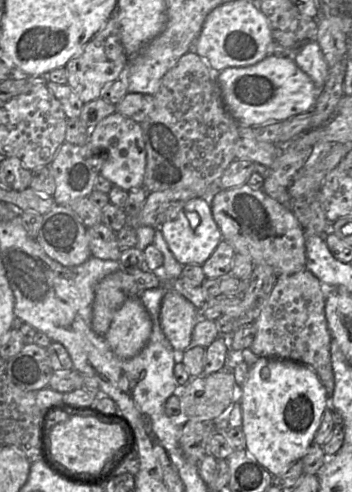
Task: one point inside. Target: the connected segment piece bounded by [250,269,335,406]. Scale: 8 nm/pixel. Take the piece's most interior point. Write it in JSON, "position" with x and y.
{"position":[292,325]}

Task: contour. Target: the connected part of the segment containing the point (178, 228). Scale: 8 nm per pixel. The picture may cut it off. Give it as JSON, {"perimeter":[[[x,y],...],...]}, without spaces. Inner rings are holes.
{"perimeter":[[[196,197],[188,201],[159,229],[169,250],[182,265],[202,266],[223,240],[221,231],[213,218],[210,200],[207,197]]]}

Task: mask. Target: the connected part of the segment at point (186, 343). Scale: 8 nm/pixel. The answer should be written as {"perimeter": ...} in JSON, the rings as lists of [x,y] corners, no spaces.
{"perimeter":[[[167,289],[161,303],[160,325],[163,333],[176,351],[185,351],[191,345],[200,310],[175,290]]]}

